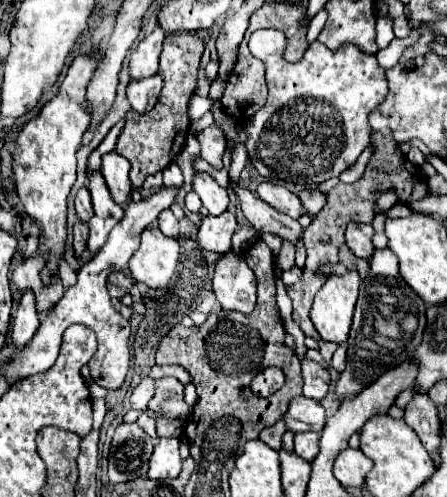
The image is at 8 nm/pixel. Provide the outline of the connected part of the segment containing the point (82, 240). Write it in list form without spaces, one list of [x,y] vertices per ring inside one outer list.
[[[77,220],[73,226],[73,248],[75,248],[75,256],[81,256],[81,252],[87,246],[87,224],[83,220]]]

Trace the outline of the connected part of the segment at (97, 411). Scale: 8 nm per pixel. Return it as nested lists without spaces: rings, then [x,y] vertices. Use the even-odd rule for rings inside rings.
[[[93,398],[93,430],[99,430],[101,428],[101,422],[103,422],[103,416],[105,416],[105,398]]]

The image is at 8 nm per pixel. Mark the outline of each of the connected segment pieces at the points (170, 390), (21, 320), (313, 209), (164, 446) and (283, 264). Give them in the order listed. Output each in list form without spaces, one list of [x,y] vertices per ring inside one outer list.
[[[177,378],[155,380],[155,396],[149,400],[149,410],[171,420],[187,420],[193,406],[183,402],[183,384]]]
[[[25,292],[25,296],[21,298],[19,308],[13,316],[13,326],[11,326],[11,332],[9,332],[13,346],[23,348],[33,338],[37,324],[39,324],[39,314],[33,308],[33,292]]]
[[[301,190],[299,198],[301,198],[303,208],[305,208],[305,212],[309,216],[315,216],[323,208],[323,204],[325,204],[325,196],[319,190]]]
[[[161,438],[149,460],[147,476],[153,480],[165,480],[165,478],[175,478],[179,472],[181,472],[179,440],[177,438]]]
[[[283,244],[277,254],[277,266],[281,270],[291,270],[295,266],[295,248],[291,244]]]

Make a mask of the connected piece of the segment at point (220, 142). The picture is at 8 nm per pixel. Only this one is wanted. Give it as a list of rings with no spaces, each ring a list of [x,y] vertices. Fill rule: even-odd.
[[[213,124],[209,128],[205,128],[201,134],[197,134],[199,142],[201,142],[201,156],[217,170],[223,168],[223,152],[225,152],[225,134],[223,130]]]

